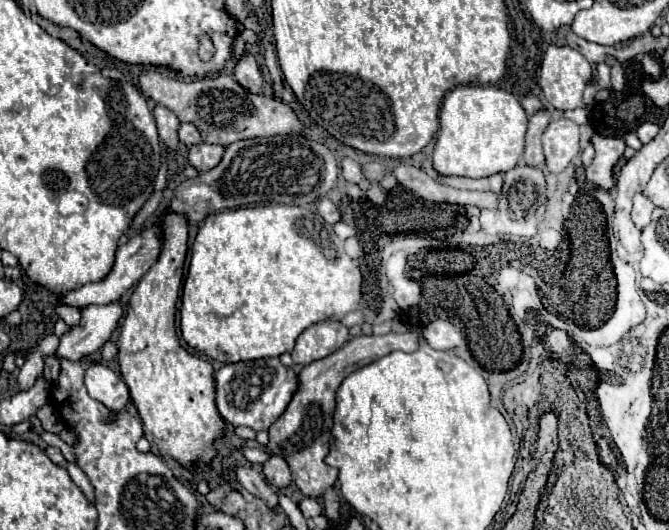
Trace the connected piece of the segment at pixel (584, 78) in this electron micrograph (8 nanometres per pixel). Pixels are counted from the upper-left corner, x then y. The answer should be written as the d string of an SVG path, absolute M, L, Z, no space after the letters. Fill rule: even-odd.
M549 44L547 46L543 62L541 62L541 76L539 76L539 86L545 94L547 104L551 104L557 110L573 110L573 108L581 108L581 106L589 108L581 100L589 78L591 78L591 64L581 52L573 50L567 44L563 44L563 46Z

